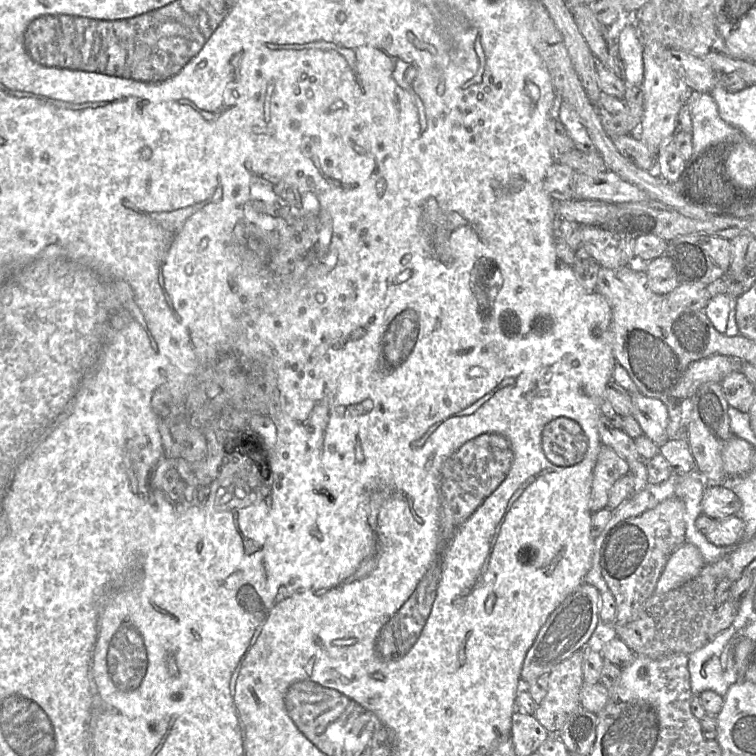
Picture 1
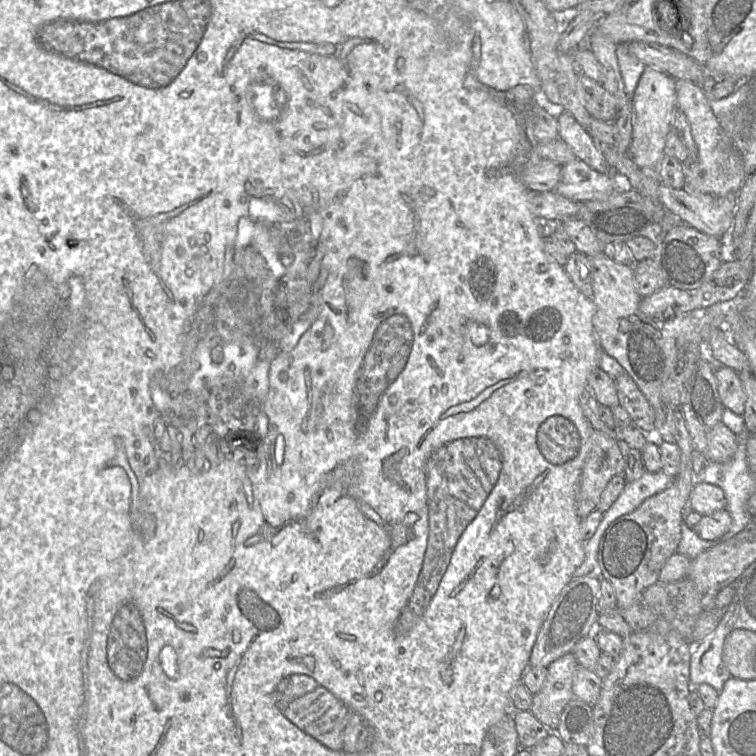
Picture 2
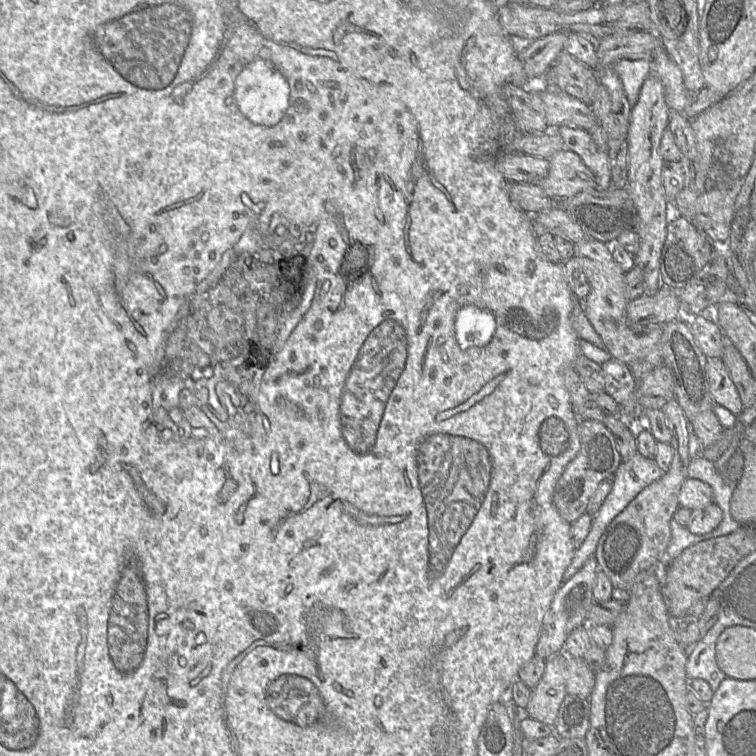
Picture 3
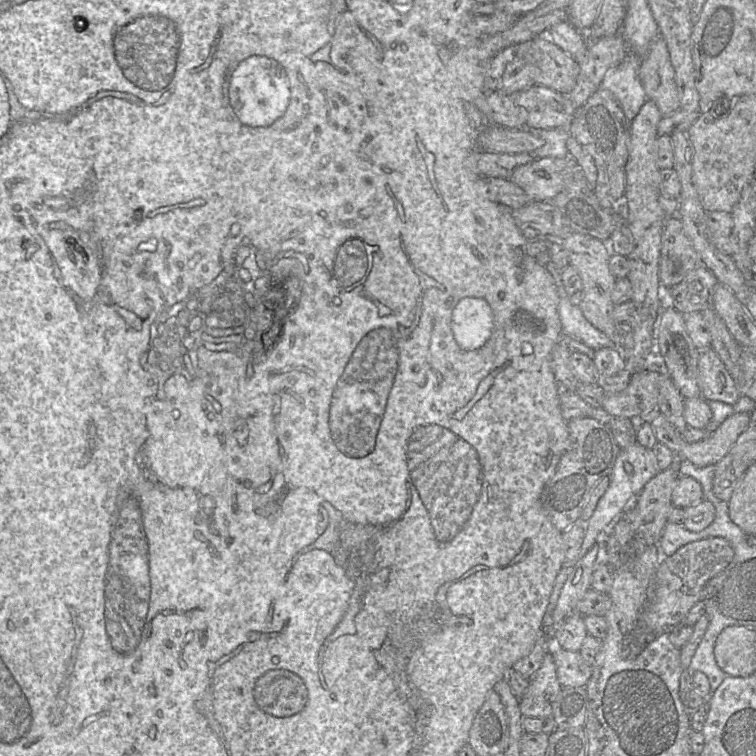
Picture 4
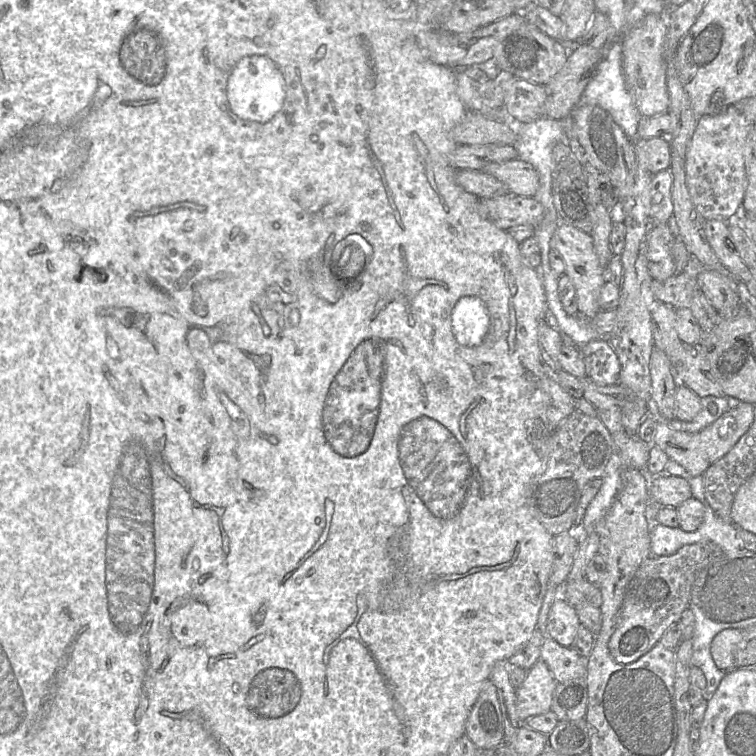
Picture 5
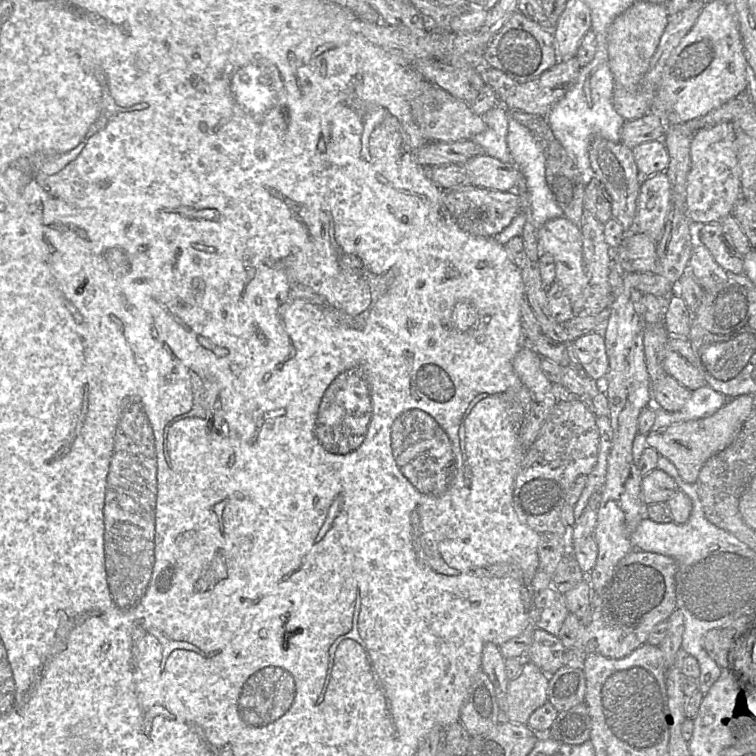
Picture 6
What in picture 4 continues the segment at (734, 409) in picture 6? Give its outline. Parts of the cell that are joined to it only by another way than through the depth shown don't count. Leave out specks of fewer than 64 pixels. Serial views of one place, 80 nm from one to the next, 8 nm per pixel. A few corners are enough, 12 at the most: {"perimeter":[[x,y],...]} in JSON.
{"perimeter":[[658,409],[641,419],[657,442],[696,467],[715,465],[747,428],[735,412],[709,437],[687,442]]}

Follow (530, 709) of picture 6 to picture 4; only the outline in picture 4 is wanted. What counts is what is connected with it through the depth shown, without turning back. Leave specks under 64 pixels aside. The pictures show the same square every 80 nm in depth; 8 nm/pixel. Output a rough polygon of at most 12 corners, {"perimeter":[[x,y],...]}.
{"perimeter":[[550,650],[519,700],[523,717],[553,717],[562,690]]}

